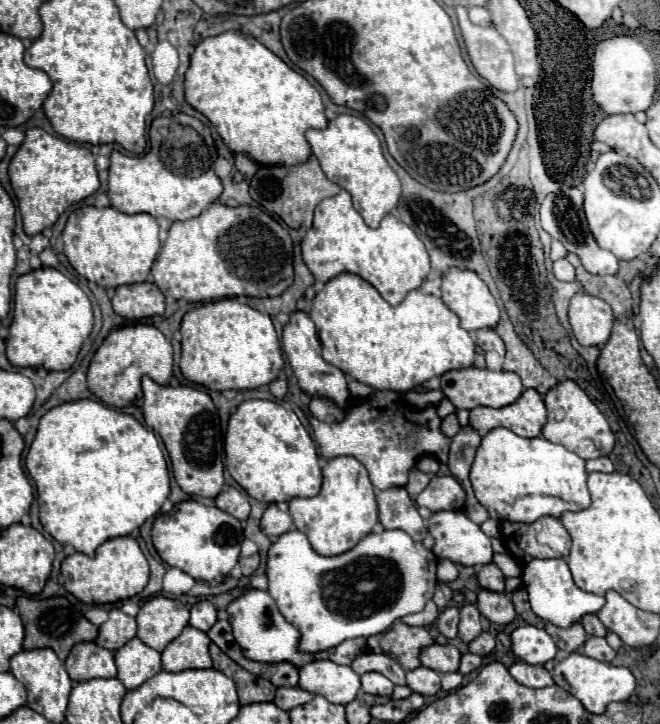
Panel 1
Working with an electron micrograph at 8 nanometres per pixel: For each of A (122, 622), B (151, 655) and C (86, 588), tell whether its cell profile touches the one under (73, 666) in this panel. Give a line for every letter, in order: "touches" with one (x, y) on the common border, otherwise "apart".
A: touches (103, 647)
B: touches (115, 664)
C: apart

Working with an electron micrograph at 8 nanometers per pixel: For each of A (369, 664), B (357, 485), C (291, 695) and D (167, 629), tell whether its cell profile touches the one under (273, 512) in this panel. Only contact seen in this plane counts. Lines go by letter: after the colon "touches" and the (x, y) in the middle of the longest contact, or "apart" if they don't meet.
A: apart
B: touches (292, 518)
C: apart
D: apart

